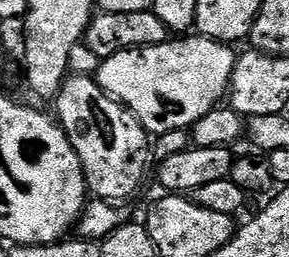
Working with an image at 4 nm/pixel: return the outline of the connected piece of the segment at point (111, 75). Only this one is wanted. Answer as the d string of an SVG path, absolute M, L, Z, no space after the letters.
M200 34L170 38L159 46L123 50L111 58L100 61L101 69L95 72L95 79L107 95L124 104L133 113L146 132L160 134L181 129L189 130L199 118L203 118L203 114L218 107L226 99L233 77L233 67L238 58L238 53L232 52L229 48L232 47L228 43L210 40L208 36Z

